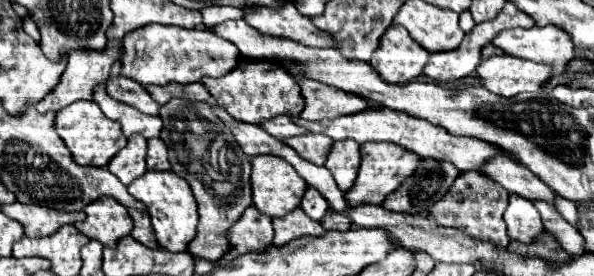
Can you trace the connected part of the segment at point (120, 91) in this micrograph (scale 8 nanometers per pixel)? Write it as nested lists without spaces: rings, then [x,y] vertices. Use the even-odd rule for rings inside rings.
[[[118,64],[112,68],[110,72],[110,78],[106,82],[106,90],[108,94],[118,100],[118,102],[124,102],[128,106],[134,106],[138,108],[140,112],[146,112],[146,114],[158,114],[160,106],[150,98],[150,94],[140,86],[136,84],[134,80],[128,80],[126,76],[120,76],[118,72]]]

